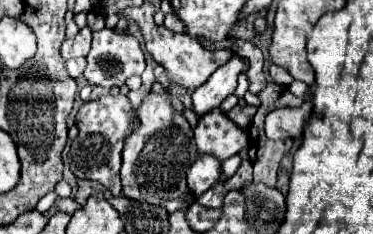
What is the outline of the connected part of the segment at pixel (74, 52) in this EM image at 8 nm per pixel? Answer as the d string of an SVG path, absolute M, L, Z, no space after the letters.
M85 26L85 28L79 30L77 36L65 40L65 44L61 46L61 56L65 60L87 56L89 54L89 48L91 48L91 30Z

